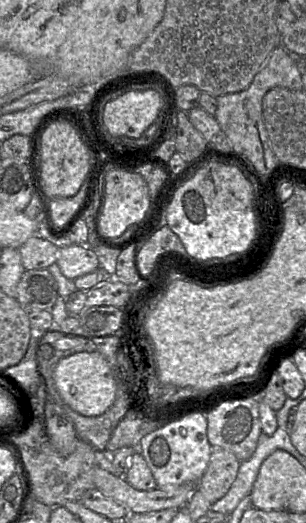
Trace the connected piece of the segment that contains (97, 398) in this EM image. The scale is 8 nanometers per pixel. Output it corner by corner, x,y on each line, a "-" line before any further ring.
99,351
78,352
62,358
54,370
54,382
62,400
84,416
103,414
116,397
116,380
113,371

